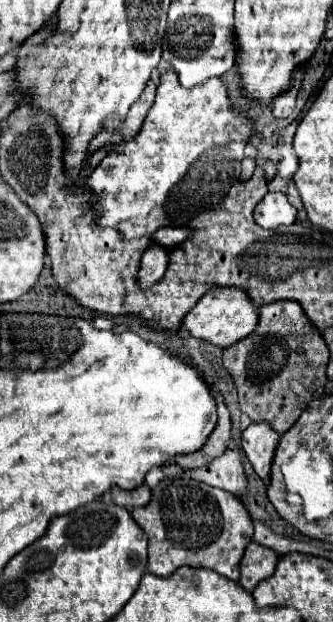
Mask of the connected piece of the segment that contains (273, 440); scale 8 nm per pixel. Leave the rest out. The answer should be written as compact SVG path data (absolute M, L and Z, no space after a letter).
M250 423L250 427L242 433L242 449L248 461L252 463L256 475L262 481L270 479L274 449L278 445L280 435L268 427L268 423Z

